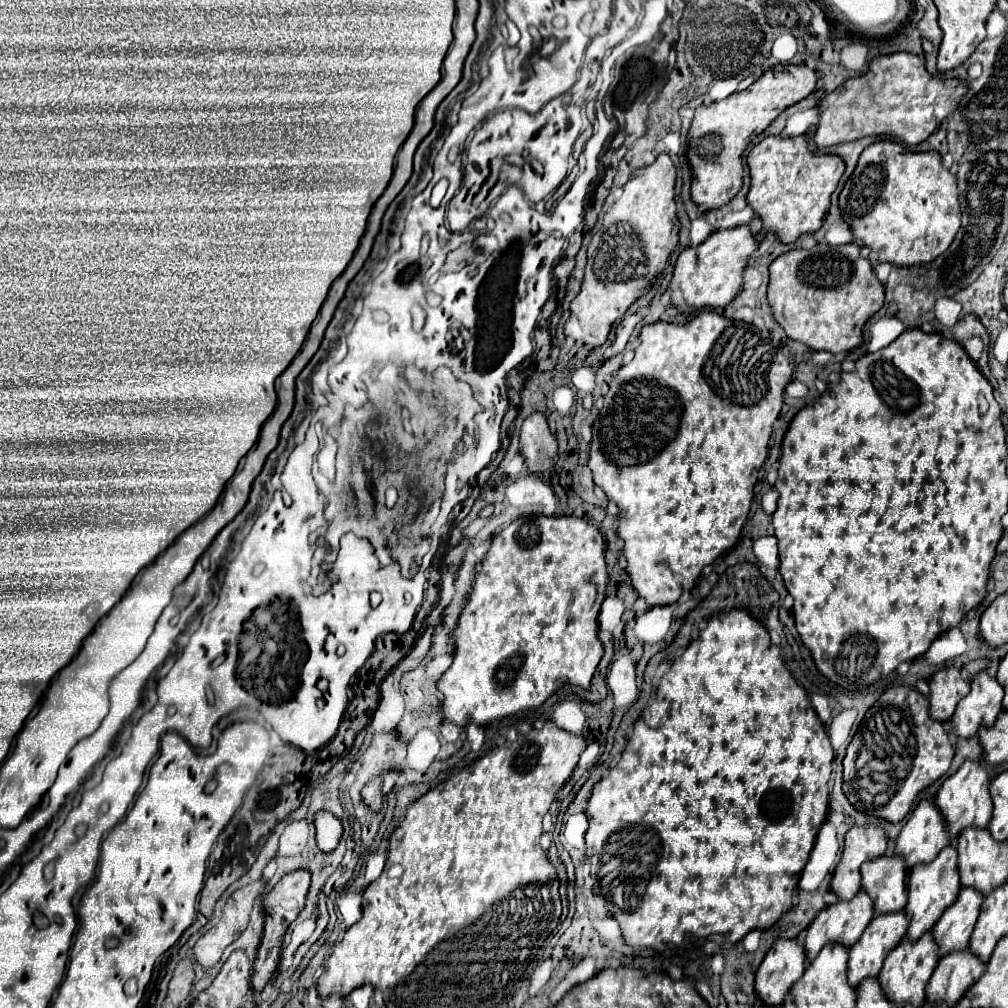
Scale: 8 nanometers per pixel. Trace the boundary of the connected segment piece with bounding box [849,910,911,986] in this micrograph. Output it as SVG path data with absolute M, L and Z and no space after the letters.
M901 912L875 916L861 938L849 948L849 982L857 986L867 976L877 976L885 956L907 934L911 918Z

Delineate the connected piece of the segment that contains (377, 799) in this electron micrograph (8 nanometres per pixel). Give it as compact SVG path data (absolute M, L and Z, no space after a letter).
M379 782L367 784L367 786L363 788L361 796L363 796L363 800L365 800L373 810L379 810L379 806L381 806L381 786L379 786Z

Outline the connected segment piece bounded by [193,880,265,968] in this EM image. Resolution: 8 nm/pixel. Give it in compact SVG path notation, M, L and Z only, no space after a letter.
M251 882L237 892L233 892L223 908L223 916L217 926L207 930L195 944L195 960L203 968L213 968L219 960L223 950L241 936L241 932L249 924L249 914L253 908L253 900L265 890L265 882Z

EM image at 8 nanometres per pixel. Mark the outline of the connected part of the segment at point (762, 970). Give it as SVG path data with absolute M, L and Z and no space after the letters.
M781 938L757 970L757 996L763 1004L783 1004L789 988L805 972L805 948L797 938Z

